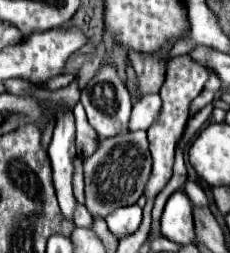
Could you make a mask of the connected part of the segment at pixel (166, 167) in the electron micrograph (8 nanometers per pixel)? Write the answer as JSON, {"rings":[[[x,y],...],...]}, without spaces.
{"rings":[[[178,55],[174,59],[168,61],[168,71],[166,71],[166,81],[160,89],[160,97],[162,97],[162,113],[156,119],[156,123],[148,129],[148,141],[150,141],[150,153],[152,153],[152,175],[150,181],[144,189],[144,197],[146,199],[156,199],[158,193],[168,185],[168,181],[172,179],[172,167],[174,167],[174,151],[176,151],[176,143],[182,137],[186,123],[188,123],[188,107],[190,101],[196,99],[204,85],[208,81],[208,71],[202,69],[202,65],[198,65],[196,61],[192,61],[188,55]]]}

